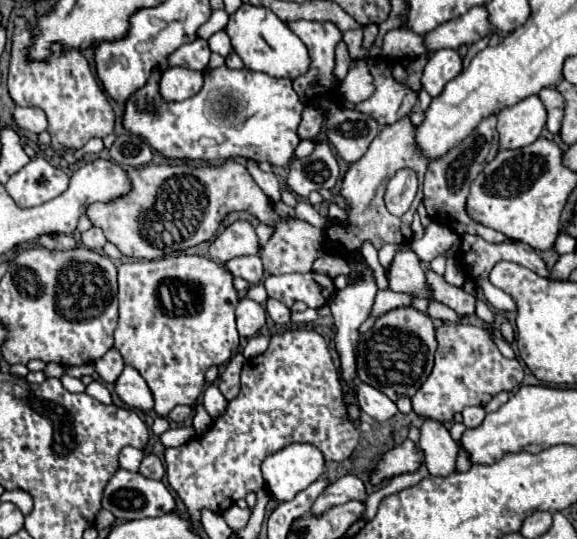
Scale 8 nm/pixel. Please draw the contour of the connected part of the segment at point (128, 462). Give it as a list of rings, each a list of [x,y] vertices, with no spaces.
[[[125,446],[119,454],[119,466],[129,472],[137,472],[141,460],[143,460],[143,450],[133,448],[133,446]]]

